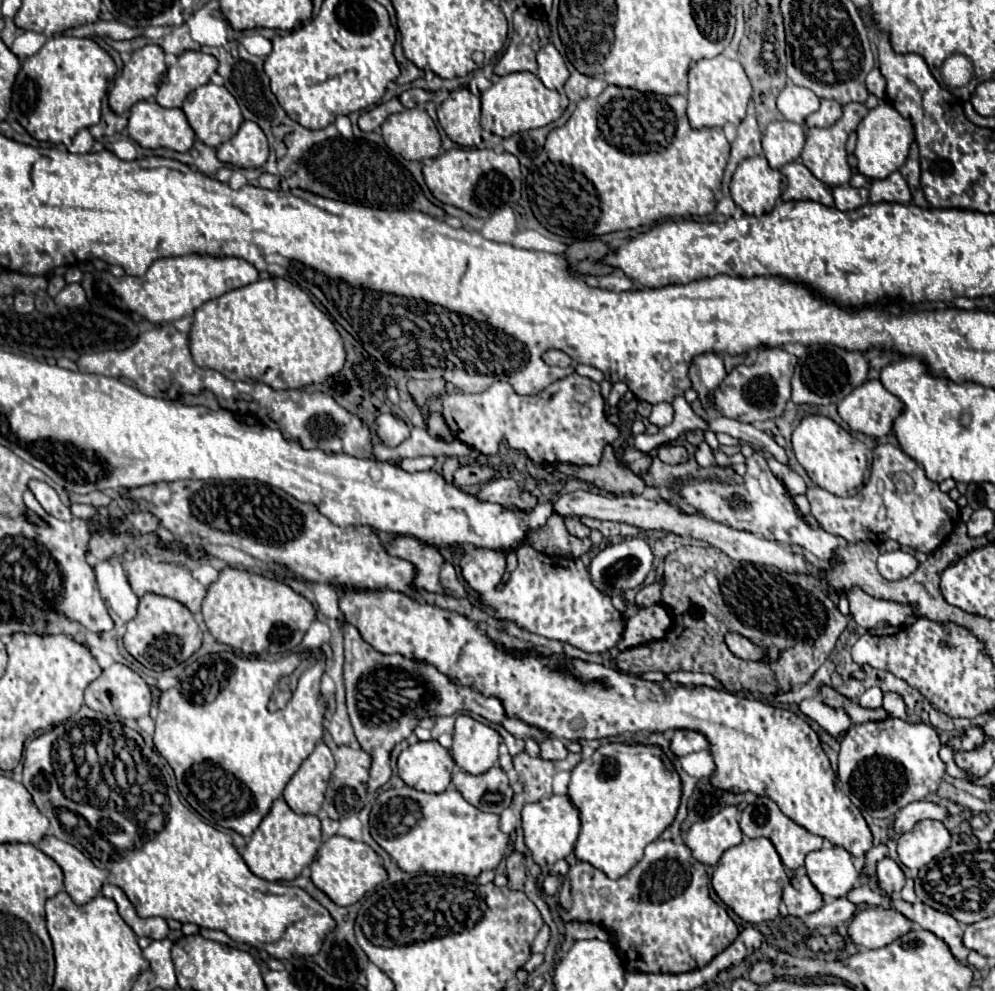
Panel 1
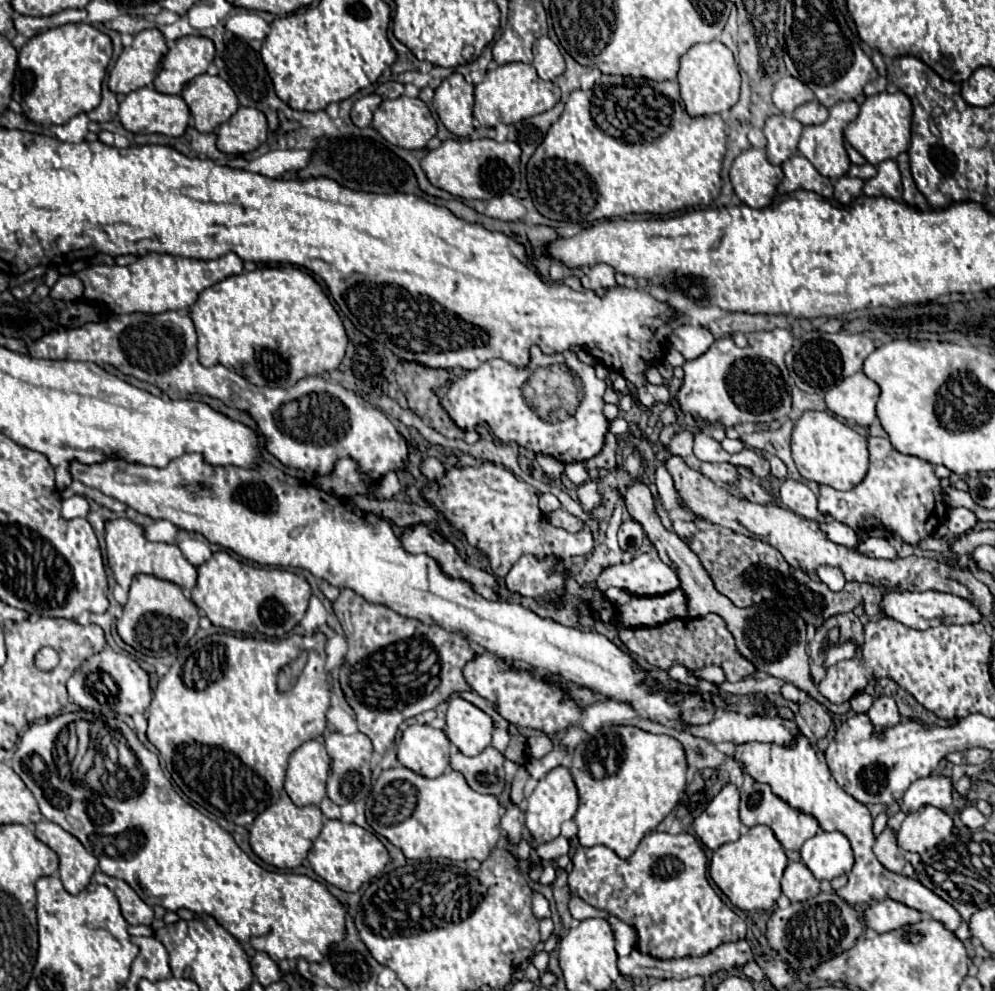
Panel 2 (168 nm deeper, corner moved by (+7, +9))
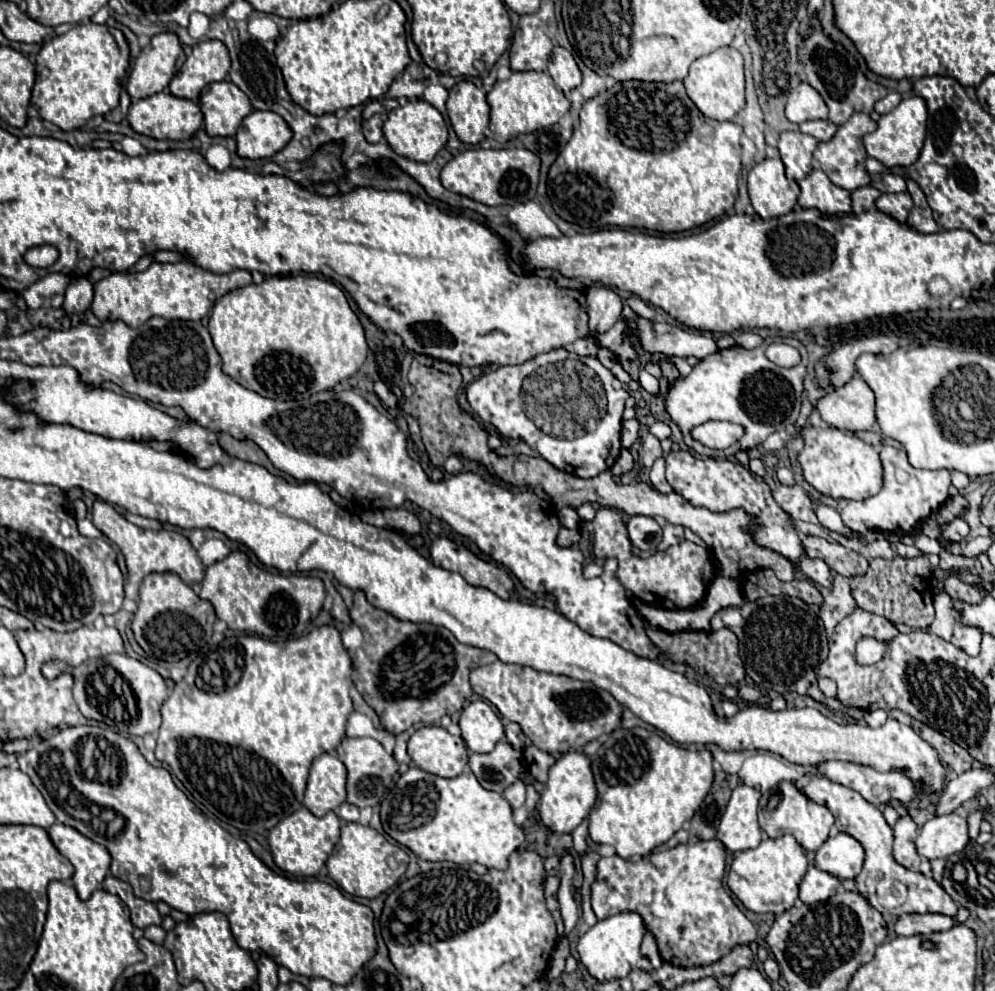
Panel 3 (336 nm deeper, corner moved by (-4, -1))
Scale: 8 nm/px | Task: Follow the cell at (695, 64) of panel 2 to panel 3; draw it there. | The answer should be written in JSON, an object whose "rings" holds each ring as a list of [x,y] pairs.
{"rings":[[[720,47],[710,55],[696,59],[690,65],[690,73],[684,79],[684,87],[694,105],[710,119],[730,121],[740,109],[744,109],[744,59],[734,47]]]}

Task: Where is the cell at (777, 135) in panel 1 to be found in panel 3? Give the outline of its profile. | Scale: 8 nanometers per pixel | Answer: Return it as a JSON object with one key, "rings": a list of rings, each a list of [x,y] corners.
{"rings":[[[784,131],[778,141],[778,151],[786,167],[788,179],[802,179],[812,169],[812,151],[818,141],[812,135],[804,135],[802,131]]]}

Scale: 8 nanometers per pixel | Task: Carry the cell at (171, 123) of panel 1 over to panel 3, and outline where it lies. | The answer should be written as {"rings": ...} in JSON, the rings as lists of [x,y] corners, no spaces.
{"rings":[[[160,91],[156,95],[150,95],[146,99],[140,99],[136,103],[132,103],[130,111],[128,111],[128,123],[130,127],[146,137],[152,139],[174,139],[174,141],[184,141],[190,139],[202,125],[202,111],[196,103],[188,101],[188,99],[180,99],[174,97],[168,91]]]}

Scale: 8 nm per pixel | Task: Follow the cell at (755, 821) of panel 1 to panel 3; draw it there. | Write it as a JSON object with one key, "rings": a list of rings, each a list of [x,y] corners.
{"rings":[[[782,781],[762,795],[758,809],[758,823],[768,833],[768,837],[780,837],[790,833],[806,851],[816,851],[828,839],[830,827],[834,825],[834,817],[826,807],[806,799],[794,783]]]}

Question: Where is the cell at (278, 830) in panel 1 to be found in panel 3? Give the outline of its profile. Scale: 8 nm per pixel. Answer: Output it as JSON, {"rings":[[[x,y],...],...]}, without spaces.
{"rings":[[[302,807],[292,815],[284,817],[274,829],[270,829],[268,845],[274,857],[274,863],[282,871],[294,877],[314,877],[324,867],[338,837],[340,837],[340,819],[336,817],[334,811],[326,813],[324,817],[314,817],[306,807]]]}

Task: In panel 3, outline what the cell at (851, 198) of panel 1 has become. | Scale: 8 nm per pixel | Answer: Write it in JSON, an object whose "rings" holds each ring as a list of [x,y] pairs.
{"rings":[[[864,185],[856,191],[852,191],[852,211],[862,213],[862,211],[870,209],[878,197],[880,197],[880,191],[870,185]]]}

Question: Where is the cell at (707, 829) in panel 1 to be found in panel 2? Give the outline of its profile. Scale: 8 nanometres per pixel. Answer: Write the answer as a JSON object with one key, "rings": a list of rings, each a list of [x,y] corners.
{"rings":[[[727,783],[693,821],[693,827],[697,837],[709,849],[737,841],[743,831],[743,823],[739,819],[739,789],[733,783]]]}

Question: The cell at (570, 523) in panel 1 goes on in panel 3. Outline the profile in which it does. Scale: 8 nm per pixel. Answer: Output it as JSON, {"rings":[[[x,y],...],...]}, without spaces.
{"rings":[[[560,527],[560,533],[558,533],[558,545],[562,547],[572,547],[580,541],[580,529],[566,529],[566,527]]]}

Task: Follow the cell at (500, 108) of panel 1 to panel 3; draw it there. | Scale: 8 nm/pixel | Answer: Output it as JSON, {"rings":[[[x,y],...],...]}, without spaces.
{"rings":[[[514,71],[506,81],[496,81],[488,93],[490,105],[490,131],[500,141],[514,139],[520,133],[532,133],[542,127],[558,123],[558,119],[570,109],[570,101],[552,83],[548,73],[538,71]]]}

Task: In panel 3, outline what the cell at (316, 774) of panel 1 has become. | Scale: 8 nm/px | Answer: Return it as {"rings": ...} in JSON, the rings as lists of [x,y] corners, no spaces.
{"rings":[[[324,753],[314,759],[304,793],[304,807],[322,817],[346,801],[346,767],[338,757]]]}

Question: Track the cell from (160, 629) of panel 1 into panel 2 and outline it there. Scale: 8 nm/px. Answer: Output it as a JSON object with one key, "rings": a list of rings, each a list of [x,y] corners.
{"rings":[[[135,575],[129,599],[123,605],[123,615],[117,621],[117,631],[121,639],[143,655],[177,655],[181,653],[189,639],[199,627],[199,611],[191,599],[183,595],[183,589],[171,581],[159,579],[155,575]]]}

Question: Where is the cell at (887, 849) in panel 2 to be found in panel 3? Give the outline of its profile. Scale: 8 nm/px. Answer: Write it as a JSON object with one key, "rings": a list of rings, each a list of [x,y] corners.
{"rings":[[[908,815],[900,817],[896,821],[896,825],[894,825],[894,859],[902,867],[916,869],[920,865],[920,857],[914,847],[916,835],[918,835],[918,829]]]}

